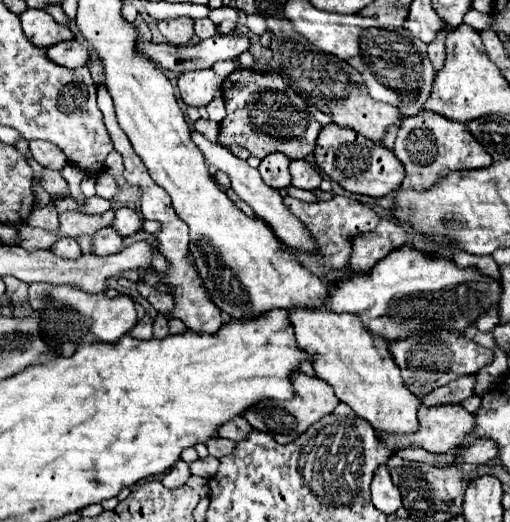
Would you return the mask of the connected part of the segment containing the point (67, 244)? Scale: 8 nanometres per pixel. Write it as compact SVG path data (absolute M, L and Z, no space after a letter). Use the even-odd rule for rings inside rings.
M60 238L52 248L50 248L52 254L60 256L60 258L80 258L82 252L80 252L80 246L76 244L74 238Z

